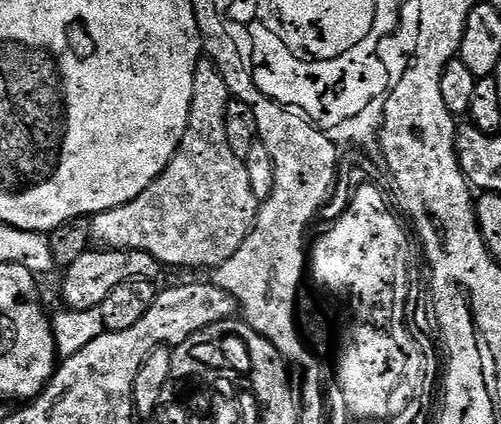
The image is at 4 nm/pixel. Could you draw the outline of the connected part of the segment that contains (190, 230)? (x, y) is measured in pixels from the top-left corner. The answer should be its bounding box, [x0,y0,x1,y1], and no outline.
[91,60,258,268]

